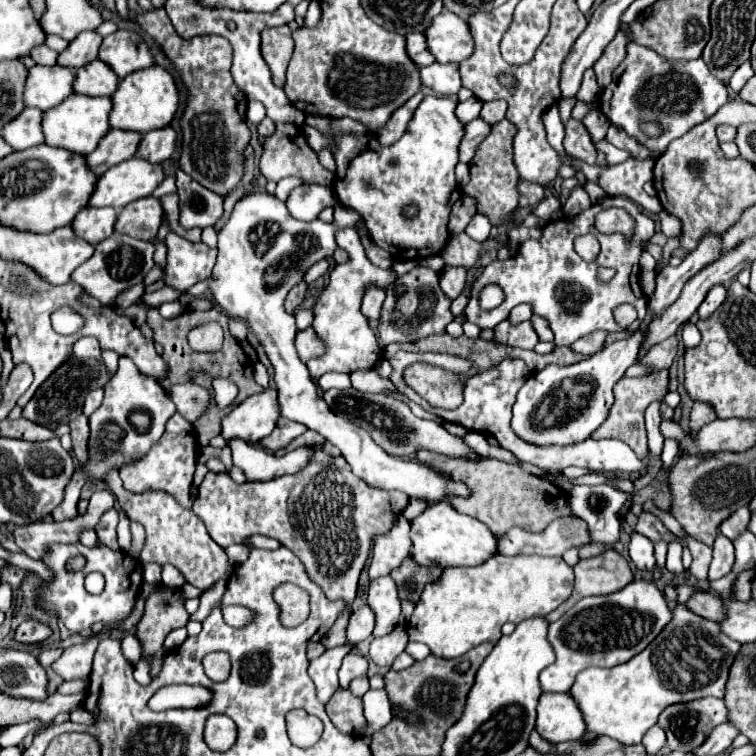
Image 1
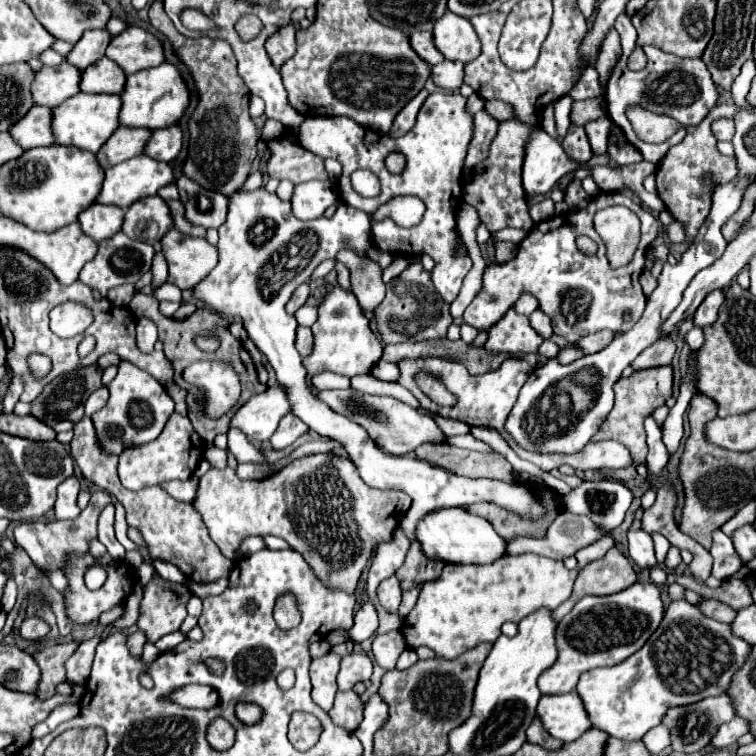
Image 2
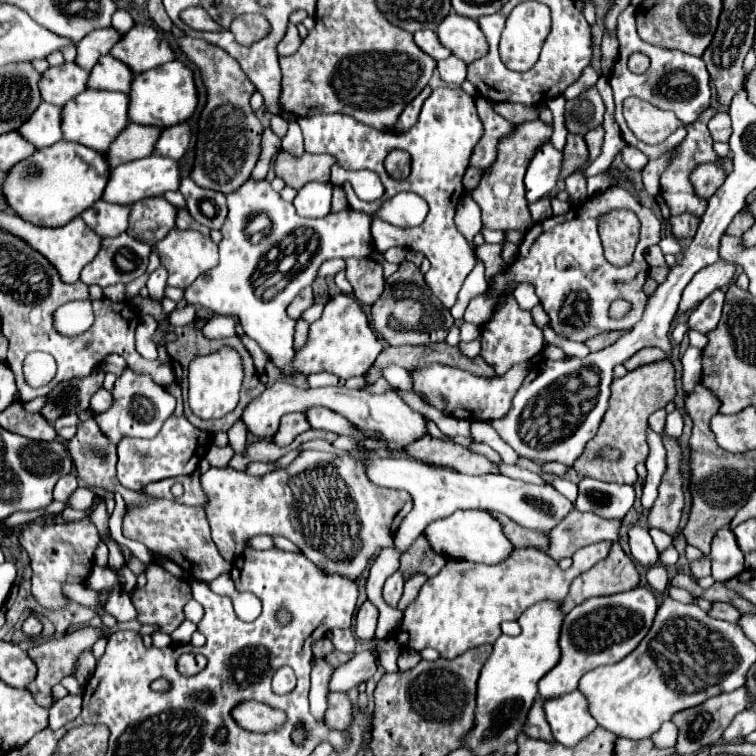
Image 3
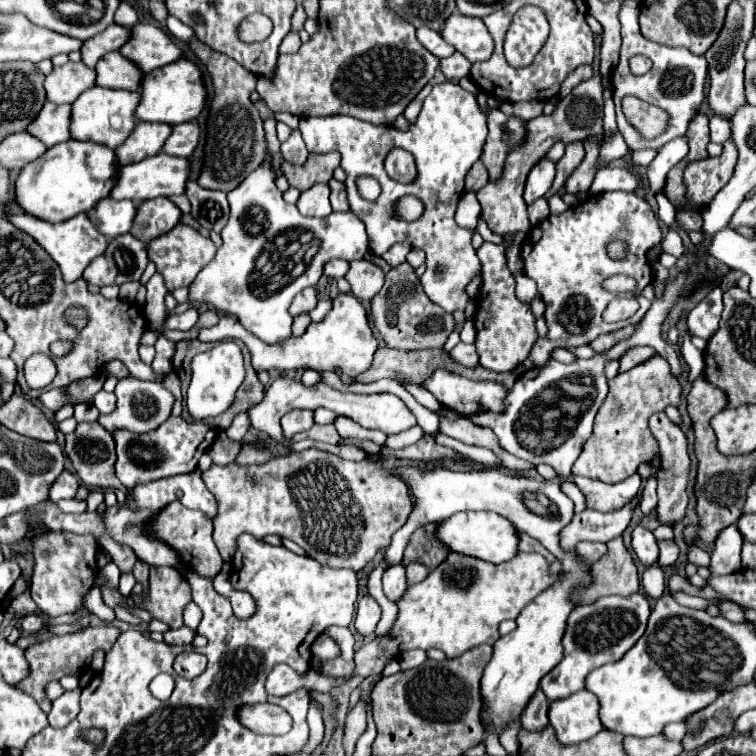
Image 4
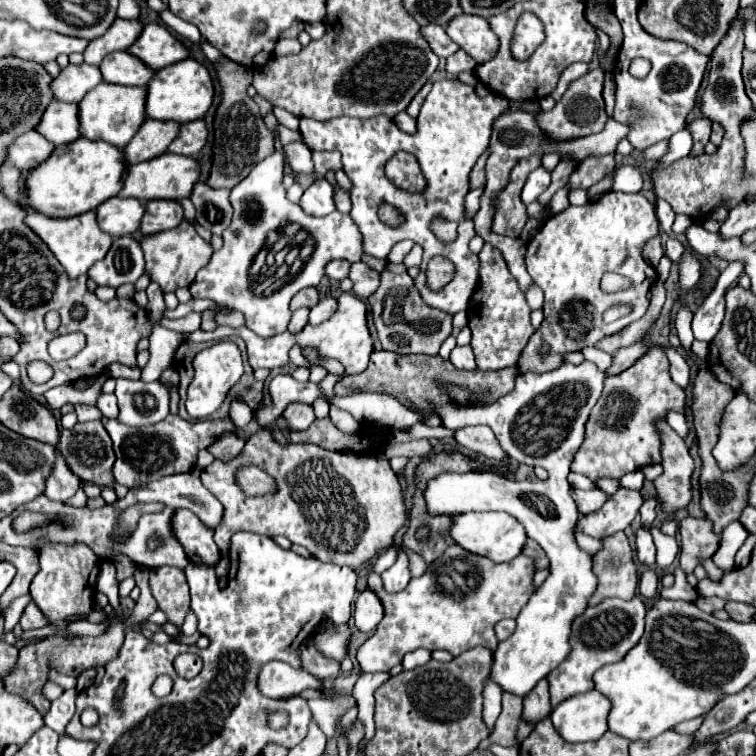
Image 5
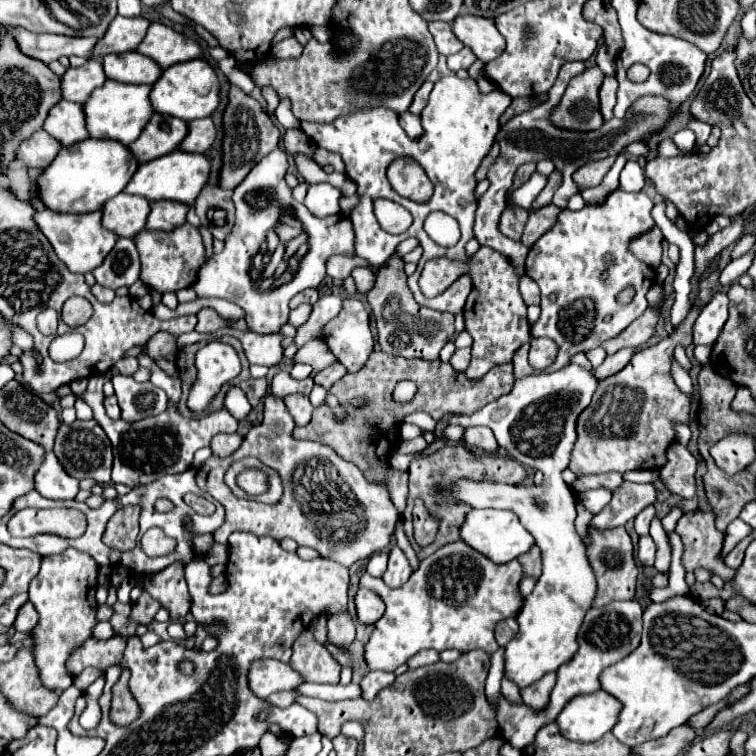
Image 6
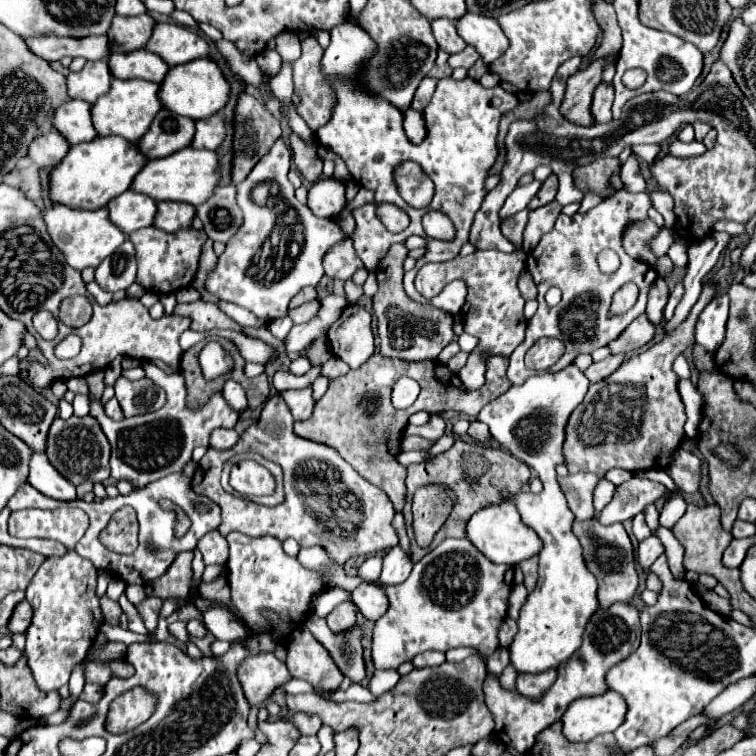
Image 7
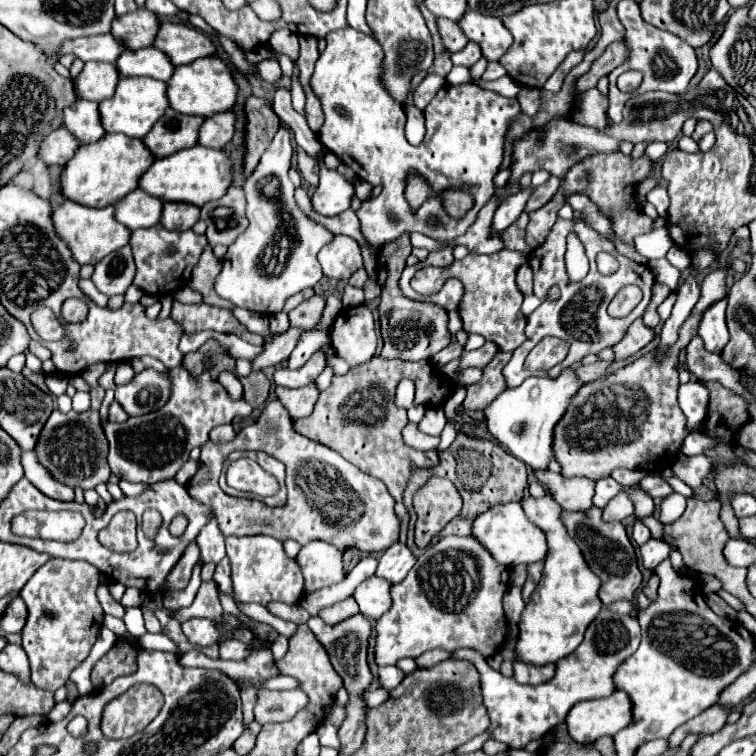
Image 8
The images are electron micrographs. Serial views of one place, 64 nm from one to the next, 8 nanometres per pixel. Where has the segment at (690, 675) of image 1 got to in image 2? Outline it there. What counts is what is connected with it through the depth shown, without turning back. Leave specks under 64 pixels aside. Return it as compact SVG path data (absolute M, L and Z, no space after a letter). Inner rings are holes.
M672 602L666 610L664 624L660 624L660 630L652 634L652 640L648 640L640 652L632 654L622 664L584 672L578 680L576 692L584 702L592 728L598 728L618 740L640 740L650 728L660 724L660 718L670 706L694 704L702 698L724 694L728 690L732 674L736 668L740 668L740 662L744 662L744 656L748 656L748 652L750 646L744 640L734 638L728 624L702 616L702 612L688 602Z

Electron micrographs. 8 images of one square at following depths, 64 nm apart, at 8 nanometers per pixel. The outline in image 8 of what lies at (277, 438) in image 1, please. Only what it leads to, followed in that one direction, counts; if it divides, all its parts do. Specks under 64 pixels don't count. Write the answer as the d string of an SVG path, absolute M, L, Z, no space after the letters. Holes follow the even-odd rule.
M314 384L304 386L304 388L296 388L296 390L288 390L288 388L276 388L276 396L280 398L280 402L288 408L290 416L294 420L298 418L306 418L312 414L314 404L318 400L318 390Z

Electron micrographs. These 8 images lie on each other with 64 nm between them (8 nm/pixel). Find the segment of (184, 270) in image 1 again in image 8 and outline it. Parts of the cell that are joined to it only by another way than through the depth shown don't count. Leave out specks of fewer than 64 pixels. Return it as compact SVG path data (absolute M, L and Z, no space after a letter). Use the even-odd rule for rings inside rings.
M156 224L152 228L132 232L130 246L134 252L134 262L136 262L134 284L146 294L166 296L166 294L172 294L178 288L182 288L182 276L184 276L184 284L190 282L192 270L198 264L202 248L206 246L206 236L196 234L194 230L168 232L160 224Z

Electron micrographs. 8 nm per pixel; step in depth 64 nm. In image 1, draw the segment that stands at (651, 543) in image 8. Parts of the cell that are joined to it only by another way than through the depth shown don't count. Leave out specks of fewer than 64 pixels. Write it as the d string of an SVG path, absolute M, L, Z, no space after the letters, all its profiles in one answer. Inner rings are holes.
M634 532L630 538L630 558L638 570L652 570L656 564L652 542L646 536L640 536Z

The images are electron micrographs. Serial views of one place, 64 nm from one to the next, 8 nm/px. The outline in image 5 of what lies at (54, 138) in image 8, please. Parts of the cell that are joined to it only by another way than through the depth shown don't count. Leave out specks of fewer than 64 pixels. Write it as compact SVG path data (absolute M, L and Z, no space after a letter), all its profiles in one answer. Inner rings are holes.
M30 130L14 138L14 142L8 146L6 160L24 172L28 168L34 168L36 164L42 164L52 150L54 150L54 144L44 140L44 136L38 136L36 130Z

